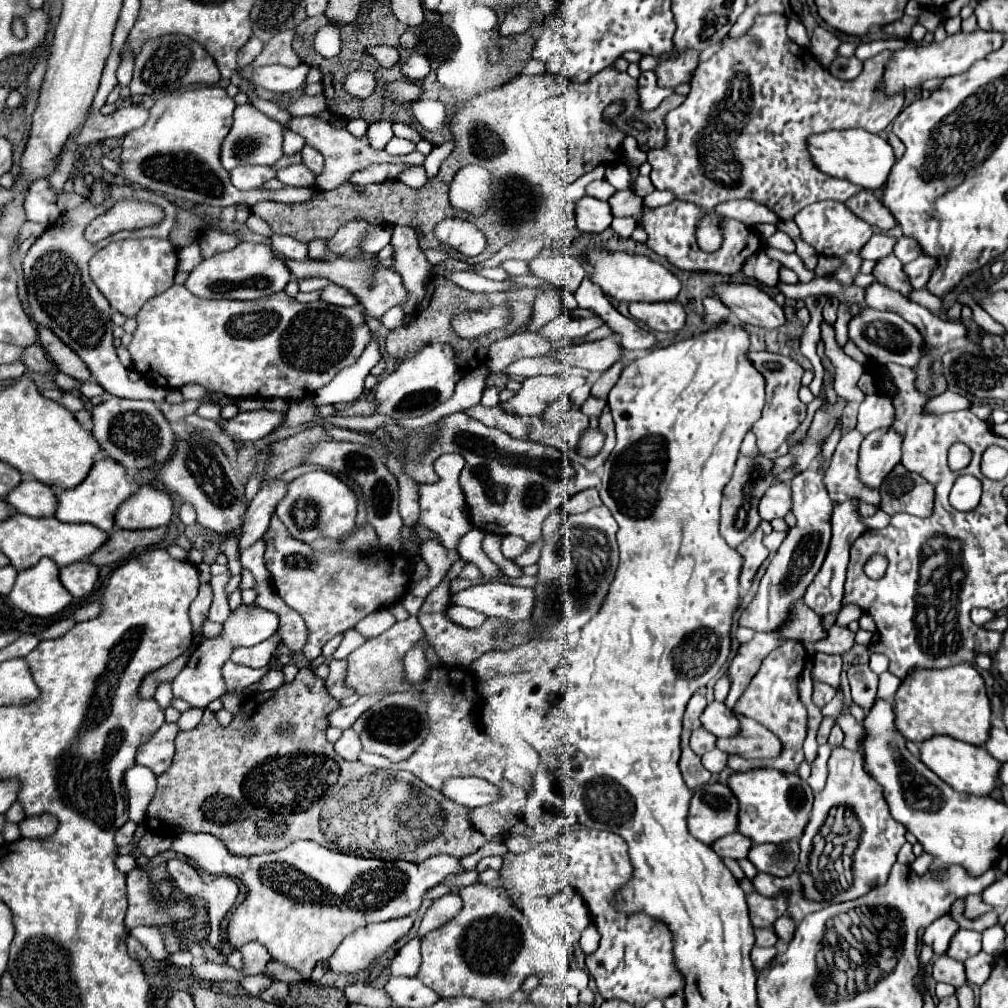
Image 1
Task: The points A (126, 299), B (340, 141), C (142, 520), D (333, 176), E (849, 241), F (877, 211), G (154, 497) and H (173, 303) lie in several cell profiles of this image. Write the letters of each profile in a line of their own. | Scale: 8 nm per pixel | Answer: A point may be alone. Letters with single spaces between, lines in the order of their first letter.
A
B D
C G
E
F
H

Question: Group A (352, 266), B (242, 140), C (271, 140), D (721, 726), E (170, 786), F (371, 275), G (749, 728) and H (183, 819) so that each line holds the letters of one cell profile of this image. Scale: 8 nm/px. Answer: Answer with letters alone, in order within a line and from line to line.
A F
B C
D
E H
G

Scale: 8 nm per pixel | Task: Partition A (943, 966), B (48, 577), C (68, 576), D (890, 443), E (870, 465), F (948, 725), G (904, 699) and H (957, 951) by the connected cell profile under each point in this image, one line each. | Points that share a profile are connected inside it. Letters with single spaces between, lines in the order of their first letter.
A
B
C
D E
F G
H

